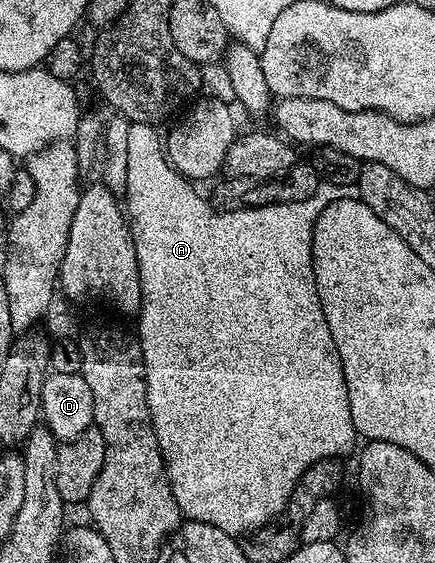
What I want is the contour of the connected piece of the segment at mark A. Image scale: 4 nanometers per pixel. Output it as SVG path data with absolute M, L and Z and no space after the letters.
M132 123L130 137L130 204L126 207L131 234L137 238L139 250L139 273L141 274L141 294L143 301L139 307L137 339L141 346L145 378L147 379L147 405L151 411L153 430L157 434L160 453L167 469L173 498L180 513L187 520L205 522L239 538L264 524L270 524L291 501L294 485L313 466L322 460L346 457L346 448L356 447L357 433L347 411L347 387L345 374L341 370L341 358L337 346L331 343L329 322L325 322L325 310L317 294L313 274L313 230L321 210L335 200L354 200L358 197L358 183L324 187L304 200L294 200L288 204L263 204L259 208L247 208L241 212L213 210L212 205L201 193L195 193L186 179L165 162L162 151L156 152L149 134L150 125Z

